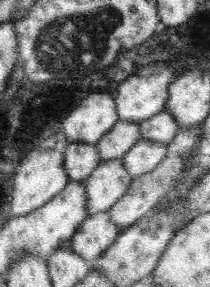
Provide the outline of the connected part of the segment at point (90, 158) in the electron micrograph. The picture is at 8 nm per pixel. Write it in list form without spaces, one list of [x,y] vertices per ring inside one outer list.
[[[71,143],[66,150],[66,167],[74,181],[84,182],[101,167],[102,156],[97,145]]]

